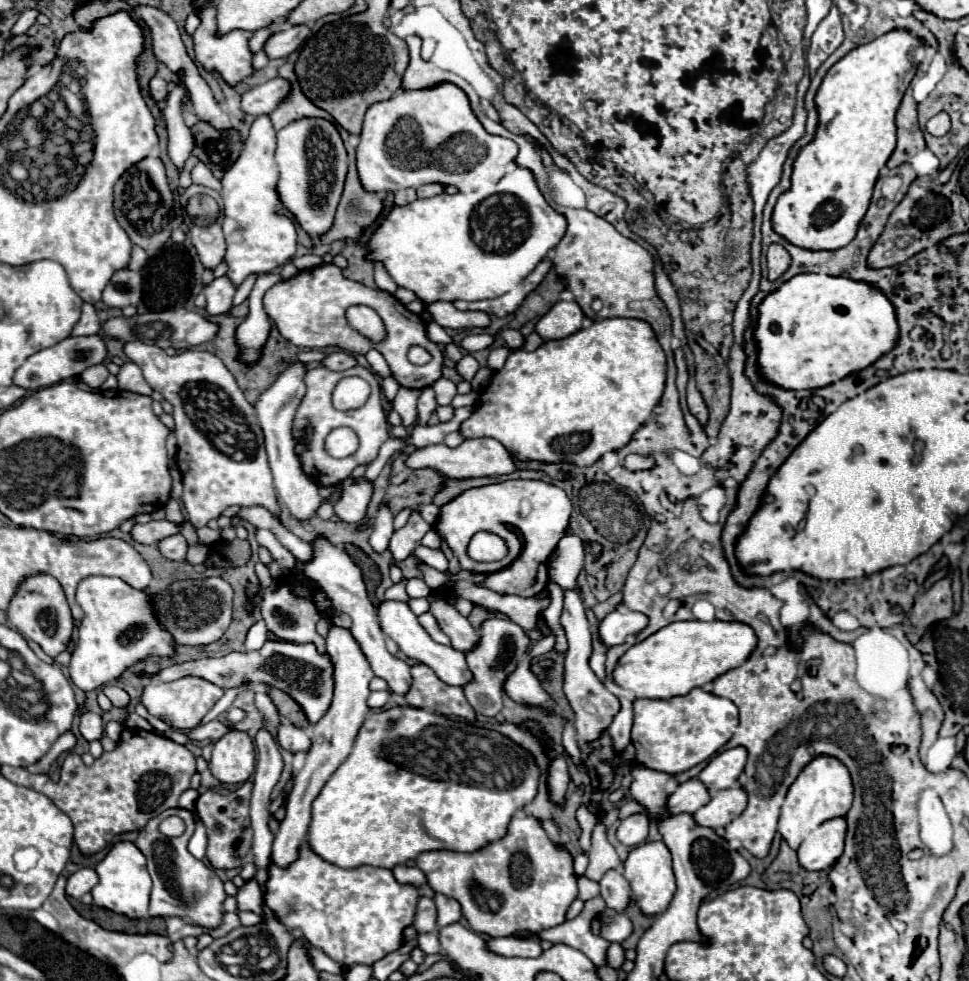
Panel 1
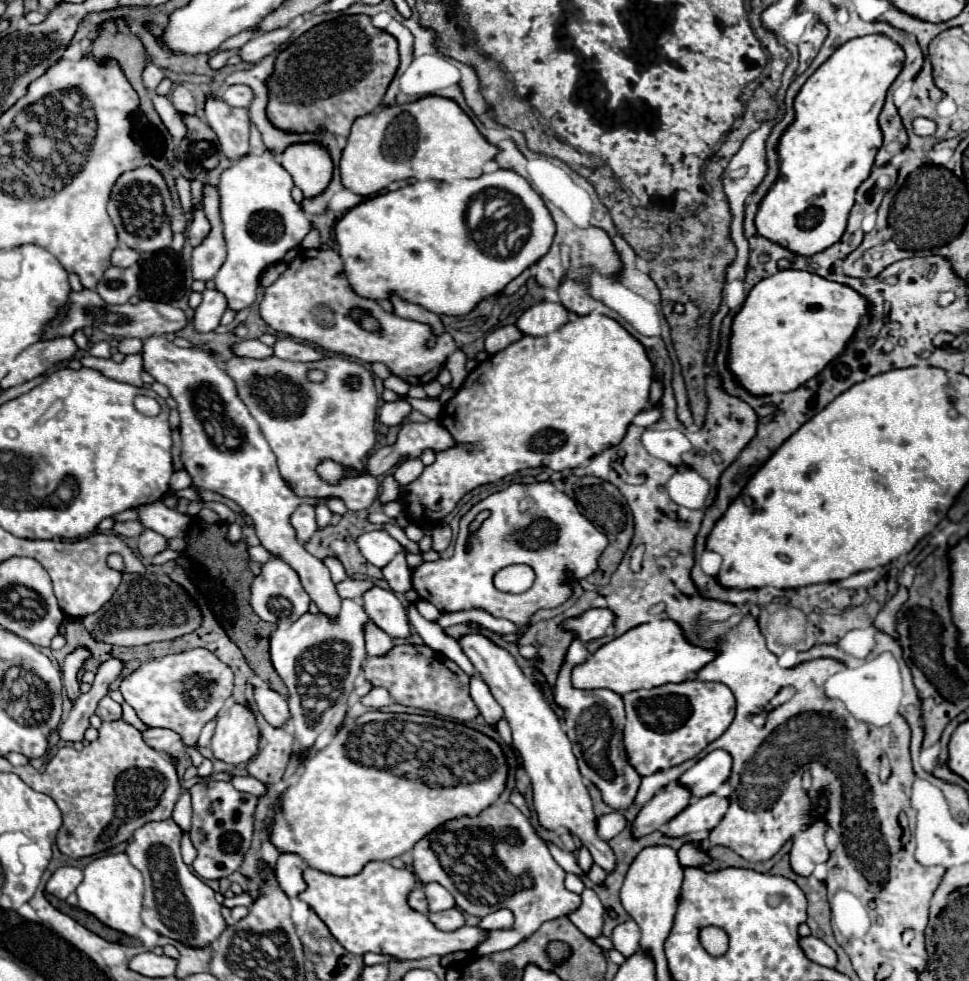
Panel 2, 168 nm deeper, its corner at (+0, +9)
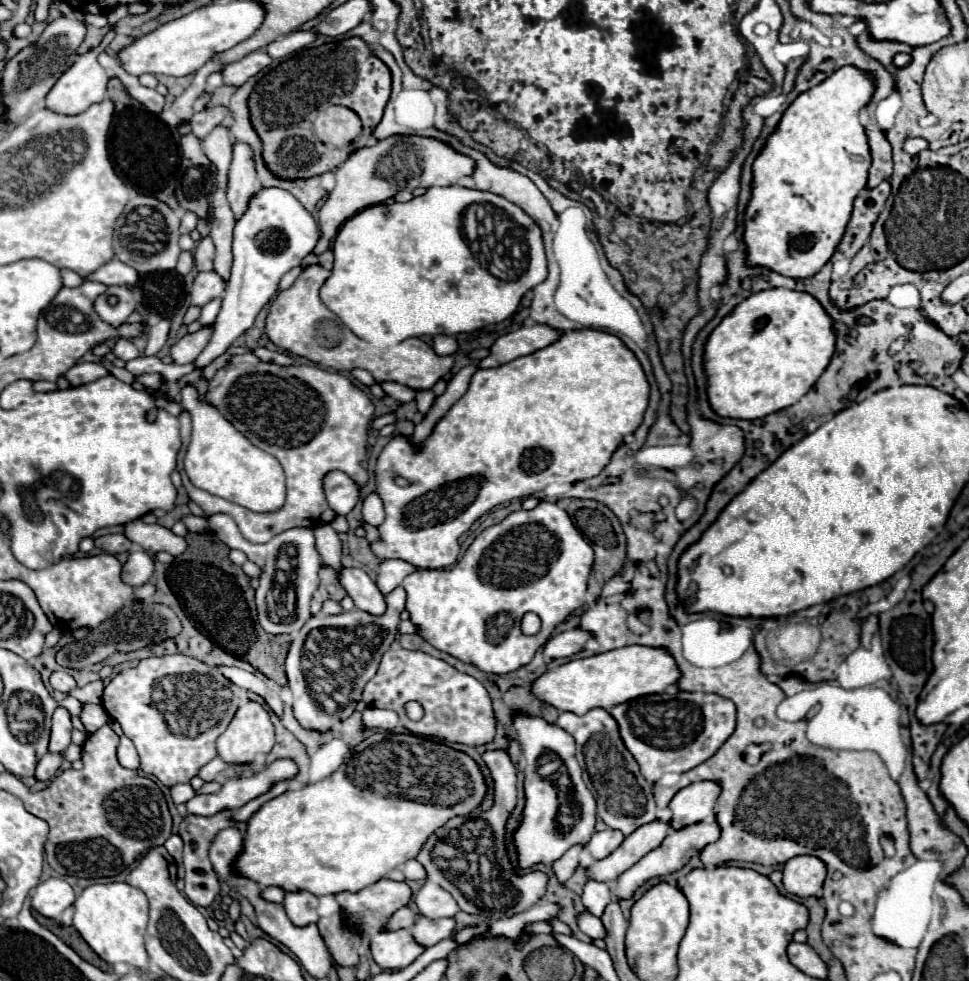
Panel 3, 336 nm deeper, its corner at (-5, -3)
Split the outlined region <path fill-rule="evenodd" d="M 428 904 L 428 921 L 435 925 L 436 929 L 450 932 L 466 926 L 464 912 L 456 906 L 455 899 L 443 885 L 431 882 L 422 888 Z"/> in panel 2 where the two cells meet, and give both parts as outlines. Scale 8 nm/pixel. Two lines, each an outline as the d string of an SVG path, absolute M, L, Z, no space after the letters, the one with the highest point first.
M437 882L425 884L422 890L427 898L428 912L446 911L456 906L453 895Z
M457 906L446 911L428 912L426 916L428 921L435 925L436 929L445 932L456 931L456 929L466 926L464 912L458 909Z

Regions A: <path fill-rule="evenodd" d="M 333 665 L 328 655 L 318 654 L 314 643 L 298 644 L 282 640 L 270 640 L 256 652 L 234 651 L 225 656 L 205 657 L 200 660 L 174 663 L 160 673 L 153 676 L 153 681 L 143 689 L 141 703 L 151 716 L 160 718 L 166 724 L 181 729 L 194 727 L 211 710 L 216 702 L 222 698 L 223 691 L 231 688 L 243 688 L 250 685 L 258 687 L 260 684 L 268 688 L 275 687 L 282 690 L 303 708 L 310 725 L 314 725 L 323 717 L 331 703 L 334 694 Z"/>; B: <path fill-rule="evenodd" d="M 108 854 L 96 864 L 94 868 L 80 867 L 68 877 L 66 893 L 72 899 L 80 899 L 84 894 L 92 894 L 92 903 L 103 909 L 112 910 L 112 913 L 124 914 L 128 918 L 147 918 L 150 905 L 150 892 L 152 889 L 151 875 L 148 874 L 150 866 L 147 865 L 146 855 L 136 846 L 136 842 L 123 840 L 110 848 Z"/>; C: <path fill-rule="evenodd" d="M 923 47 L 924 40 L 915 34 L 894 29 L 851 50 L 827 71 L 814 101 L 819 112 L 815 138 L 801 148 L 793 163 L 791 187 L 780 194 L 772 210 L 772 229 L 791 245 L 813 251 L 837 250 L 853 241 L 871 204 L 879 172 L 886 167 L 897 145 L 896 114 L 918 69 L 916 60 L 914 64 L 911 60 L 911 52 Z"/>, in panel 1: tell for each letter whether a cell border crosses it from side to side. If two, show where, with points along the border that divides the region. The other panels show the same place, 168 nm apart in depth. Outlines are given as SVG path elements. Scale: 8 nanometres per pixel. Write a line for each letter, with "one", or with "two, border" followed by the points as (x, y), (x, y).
A: two, border (153, 680), (165, 682), (179, 679), (186, 675), (195, 675), (218, 685), (223, 690)
B: two, border (94, 868), (98, 881), (90, 890), (91, 892)
C: one

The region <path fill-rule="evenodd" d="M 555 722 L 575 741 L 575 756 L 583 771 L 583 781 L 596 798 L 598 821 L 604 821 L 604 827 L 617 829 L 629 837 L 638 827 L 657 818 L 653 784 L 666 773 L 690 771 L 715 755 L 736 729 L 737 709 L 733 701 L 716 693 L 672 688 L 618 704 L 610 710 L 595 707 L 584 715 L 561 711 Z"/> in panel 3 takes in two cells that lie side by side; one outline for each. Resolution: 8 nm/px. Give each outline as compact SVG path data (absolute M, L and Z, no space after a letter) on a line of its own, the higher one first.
M676 688L618 704L609 713L616 718L620 736L651 784L666 773L684 773L710 759L732 736L737 722L736 705L730 699Z
M595 707L584 715L561 711L555 722L575 741L575 756L583 771L583 781L596 798L597 818L600 823L604 821L604 827L617 829L629 837L638 827L657 818L653 784L642 775L609 710Z

